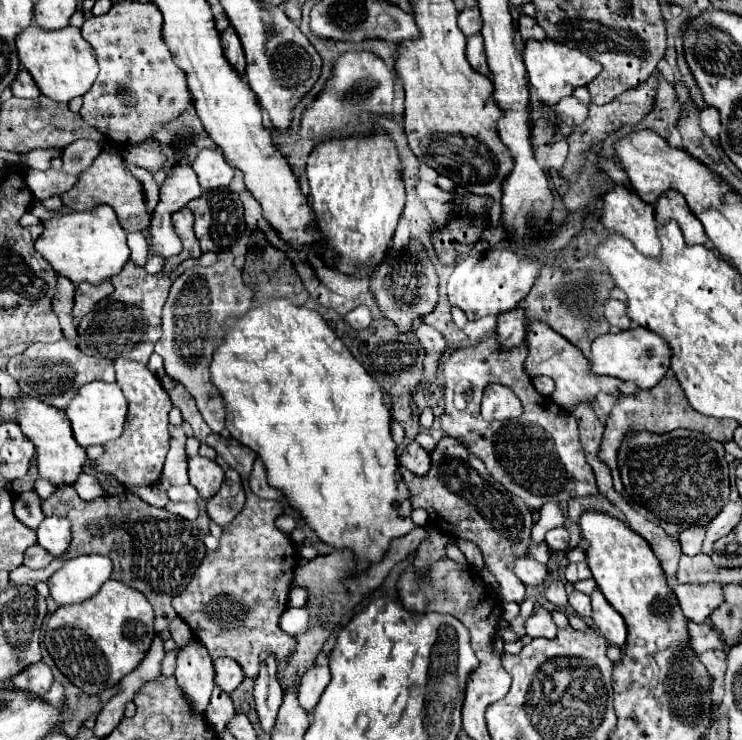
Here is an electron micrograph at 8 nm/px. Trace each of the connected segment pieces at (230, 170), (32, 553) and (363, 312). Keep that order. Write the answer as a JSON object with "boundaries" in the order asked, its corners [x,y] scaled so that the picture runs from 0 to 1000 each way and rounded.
{"boundaries":[[[[295,200],[271,203],[260,219],[260,230],[268,238],[271,254],[276,254],[276,257],[309,251],[317,238],[317,227],[306,222],[306,216]]],[[[44,735],[44,738],[36,741],[36,746],[34,746],[34,759],[31,759],[31,762],[39,765],[39,768],[61,768],[69,757],[71,757],[71,751],[69,751],[58,738]]],[[[481,414],[478,419],[473,419],[468,427],[465,427],[465,432],[478,443],[478,446],[489,446],[489,443],[495,443],[497,438],[500,438],[500,422],[497,422],[497,416],[495,414]]]]}

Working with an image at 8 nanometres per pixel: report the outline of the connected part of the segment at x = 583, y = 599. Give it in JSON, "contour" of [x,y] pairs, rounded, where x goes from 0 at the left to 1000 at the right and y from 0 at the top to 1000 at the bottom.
{"contour":[[[767,797],[767,819],[780,832],[786,832],[788,838],[794,838],[794,832],[796,832],[796,811],[794,811],[791,803],[783,803],[778,797]]]}

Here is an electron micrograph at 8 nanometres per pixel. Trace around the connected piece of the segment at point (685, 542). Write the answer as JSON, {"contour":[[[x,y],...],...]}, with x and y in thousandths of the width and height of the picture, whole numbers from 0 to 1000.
{"contour":[[[934,711],[934,714],[926,714],[915,722],[915,732],[918,732],[918,741],[920,741],[920,749],[926,751],[937,751],[945,746],[945,732],[950,727],[950,714],[947,711]]]}

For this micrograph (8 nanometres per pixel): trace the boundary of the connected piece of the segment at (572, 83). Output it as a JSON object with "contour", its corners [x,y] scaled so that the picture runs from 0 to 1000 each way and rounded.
{"contour":[[[710,54],[705,65],[705,84],[710,89],[713,111],[724,127],[729,141],[753,141],[761,130],[770,130],[778,116],[788,116],[807,100],[807,84],[796,81],[780,68],[764,65],[759,59],[748,59],[745,54]]]}

